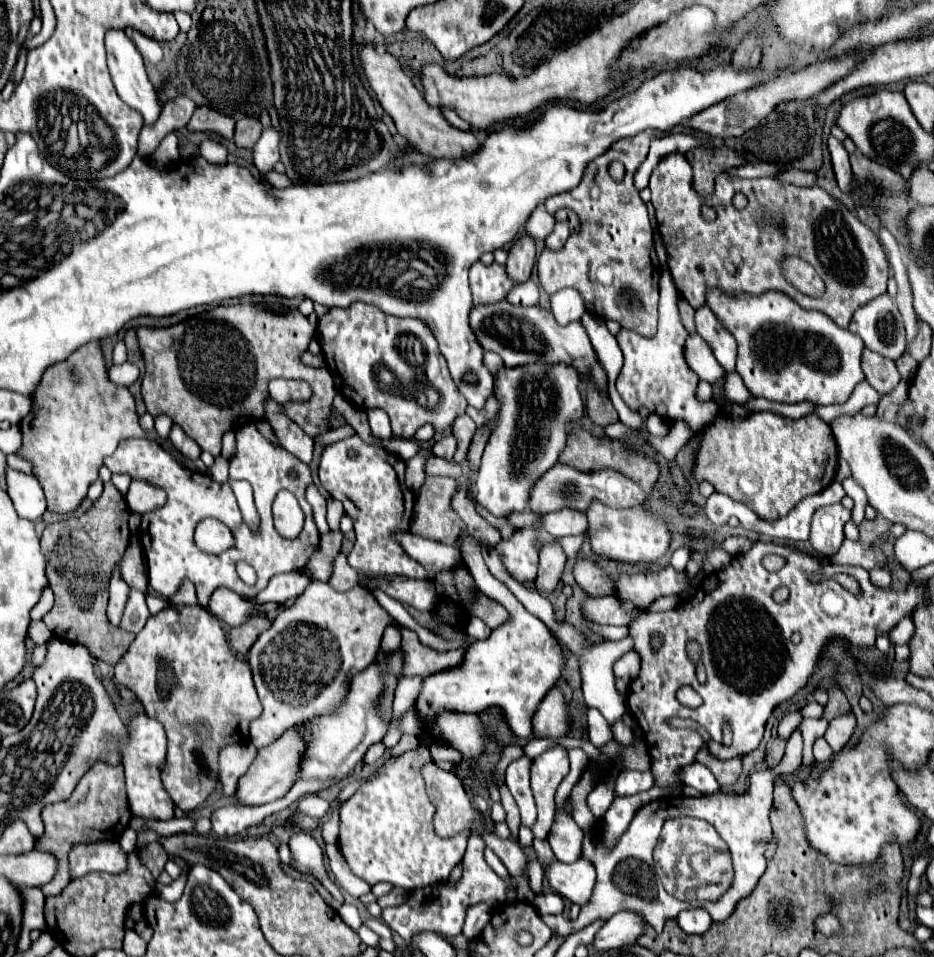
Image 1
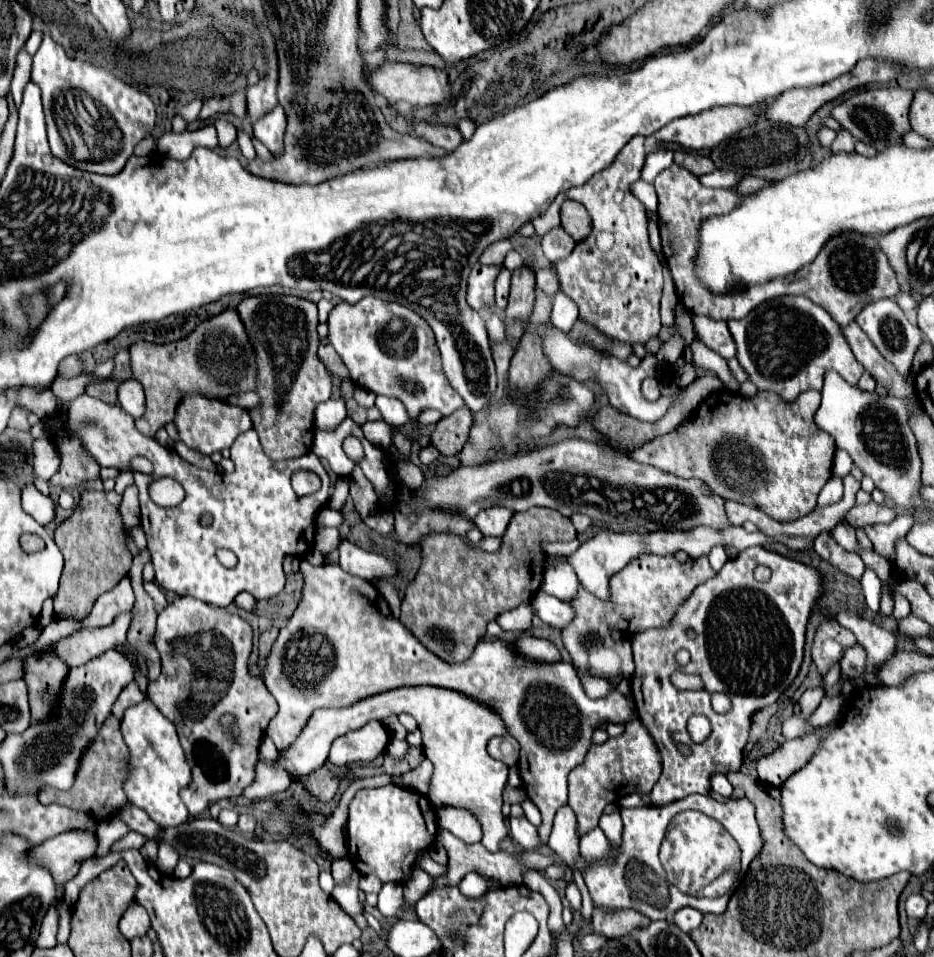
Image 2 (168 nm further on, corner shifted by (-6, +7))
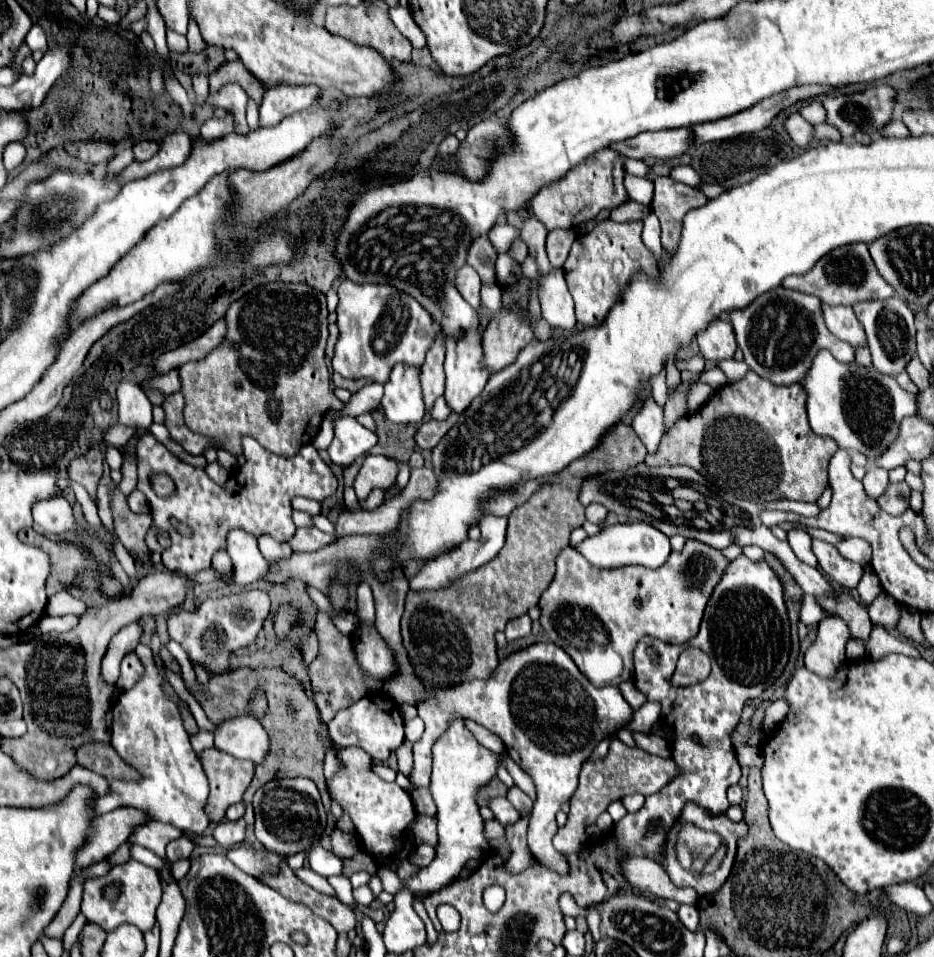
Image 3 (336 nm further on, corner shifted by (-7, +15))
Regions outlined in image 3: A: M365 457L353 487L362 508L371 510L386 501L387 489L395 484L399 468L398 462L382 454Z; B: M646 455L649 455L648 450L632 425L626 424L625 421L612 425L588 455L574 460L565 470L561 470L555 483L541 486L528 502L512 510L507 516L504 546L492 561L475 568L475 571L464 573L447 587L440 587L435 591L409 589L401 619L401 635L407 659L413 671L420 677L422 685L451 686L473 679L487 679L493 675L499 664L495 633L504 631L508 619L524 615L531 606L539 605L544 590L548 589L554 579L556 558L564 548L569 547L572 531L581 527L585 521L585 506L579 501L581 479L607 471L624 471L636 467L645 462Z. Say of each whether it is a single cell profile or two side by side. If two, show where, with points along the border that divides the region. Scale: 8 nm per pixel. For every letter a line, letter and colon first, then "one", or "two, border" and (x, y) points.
A: two, border (386, 489), (376, 487), (360, 502)
B: one

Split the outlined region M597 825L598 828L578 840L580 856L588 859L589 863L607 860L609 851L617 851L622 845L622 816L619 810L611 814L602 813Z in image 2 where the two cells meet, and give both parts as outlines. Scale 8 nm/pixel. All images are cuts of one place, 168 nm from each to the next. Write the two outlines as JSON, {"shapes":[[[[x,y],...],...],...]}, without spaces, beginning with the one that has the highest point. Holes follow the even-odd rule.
{"shapes":[[[[616,810],[611,814],[602,813],[597,825],[607,836],[607,841],[613,847],[613,850],[619,850],[622,845],[622,816],[620,811]]],[[[599,827],[587,832],[585,836],[580,837],[578,842],[580,856],[588,859],[589,863],[593,863],[593,860],[603,862],[603,860],[607,860],[609,851],[613,852],[613,847],[607,841],[607,836]]]]}

